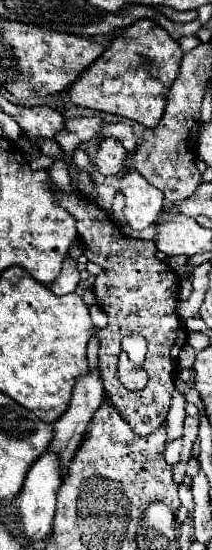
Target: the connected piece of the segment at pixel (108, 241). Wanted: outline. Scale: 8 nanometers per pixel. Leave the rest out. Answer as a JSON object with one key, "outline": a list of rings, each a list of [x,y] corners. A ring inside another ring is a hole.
{"outline":[[[58,187],[54,189],[58,193],[58,203],[76,217],[78,235],[84,243],[84,255],[106,269],[106,273],[98,275],[96,283],[93,283],[96,303],[110,317],[108,325],[98,331],[100,367],[102,367],[106,395],[110,397],[112,405],[122,413],[122,417],[130,423],[134,433],[138,435],[152,433],[166,419],[170,399],[174,393],[174,371],[178,365],[178,353],[180,347],[184,347],[186,343],[184,325],[176,317],[176,299],[178,299],[180,281],[176,273],[156,257],[154,241],[124,237],[118,225],[114,225],[112,217],[102,209],[98,209],[98,205],[92,199],[86,199],[78,191],[74,191],[70,197],[64,197]],[[128,335],[142,335],[148,341],[148,357],[142,365],[148,371],[148,385],[140,391],[128,391],[116,379],[120,343]]]}

